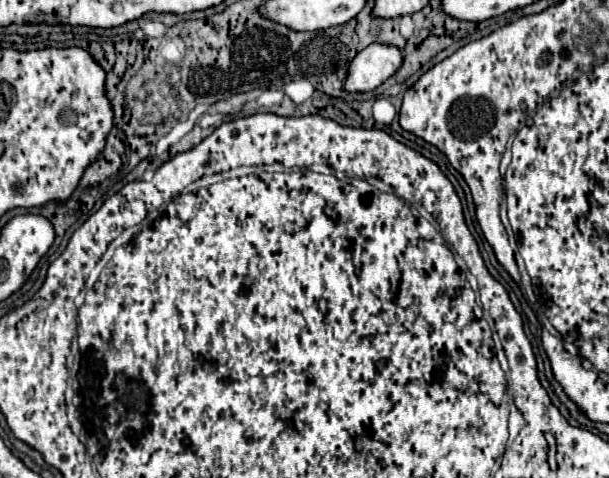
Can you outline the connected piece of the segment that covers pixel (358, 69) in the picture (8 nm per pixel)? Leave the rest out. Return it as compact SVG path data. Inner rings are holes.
M371 44L361 50L347 68L343 88L347 92L369 92L381 86L401 66L401 50L385 44Z

